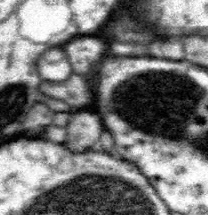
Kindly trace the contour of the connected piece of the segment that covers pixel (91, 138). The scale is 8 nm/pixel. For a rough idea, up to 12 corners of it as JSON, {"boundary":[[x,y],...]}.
{"boundary":[[75,109],[66,125],[73,153],[100,149],[105,127],[97,111]]}

